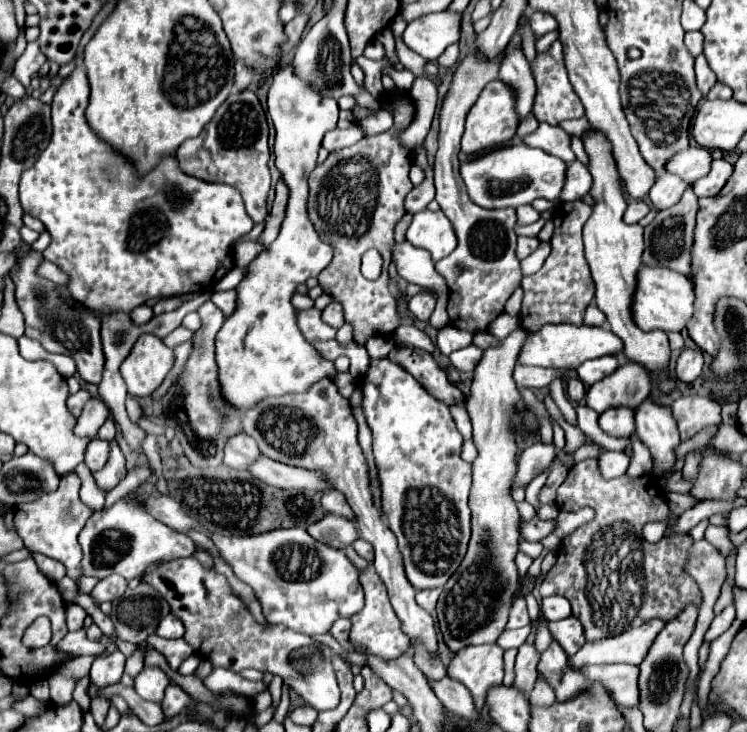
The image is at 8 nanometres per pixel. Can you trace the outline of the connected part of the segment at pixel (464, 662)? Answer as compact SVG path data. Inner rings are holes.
M498 644L484 646L466 646L458 650L448 664L448 676L462 682L472 698L476 710L486 704L486 692L502 684L504 678L504 650Z

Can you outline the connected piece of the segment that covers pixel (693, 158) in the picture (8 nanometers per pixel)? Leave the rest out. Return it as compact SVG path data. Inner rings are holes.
M692 144L688 150L676 152L668 162L666 162L666 172L680 176L684 182L692 184L694 180L702 178L706 172L710 172L710 162L712 156L706 148Z

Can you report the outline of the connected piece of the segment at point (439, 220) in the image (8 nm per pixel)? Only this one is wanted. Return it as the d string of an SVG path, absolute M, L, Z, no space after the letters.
M422 210L414 214L414 220L406 232L406 240L416 248L428 250L434 262L448 256L456 248L454 228L442 210Z

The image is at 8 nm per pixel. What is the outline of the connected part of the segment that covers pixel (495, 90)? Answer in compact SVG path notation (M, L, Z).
M492 80L490 84L486 84L486 88L482 90L476 104L470 108L470 112L466 116L466 130L462 136L462 152L474 154L474 152L482 152L482 150L490 150L490 148L508 144L514 138L518 124L520 124L520 116L516 112L514 90L502 80Z

